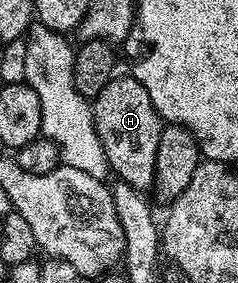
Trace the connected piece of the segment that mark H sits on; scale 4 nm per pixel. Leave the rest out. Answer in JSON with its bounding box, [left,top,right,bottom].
[92,76,162,192]

